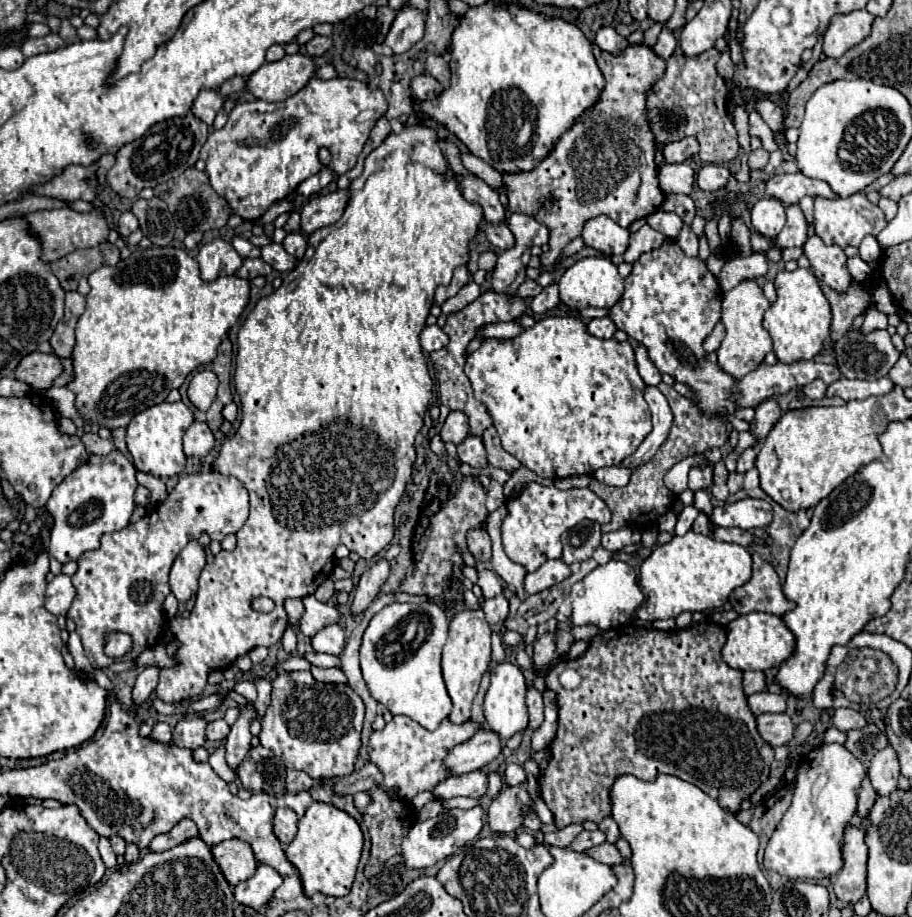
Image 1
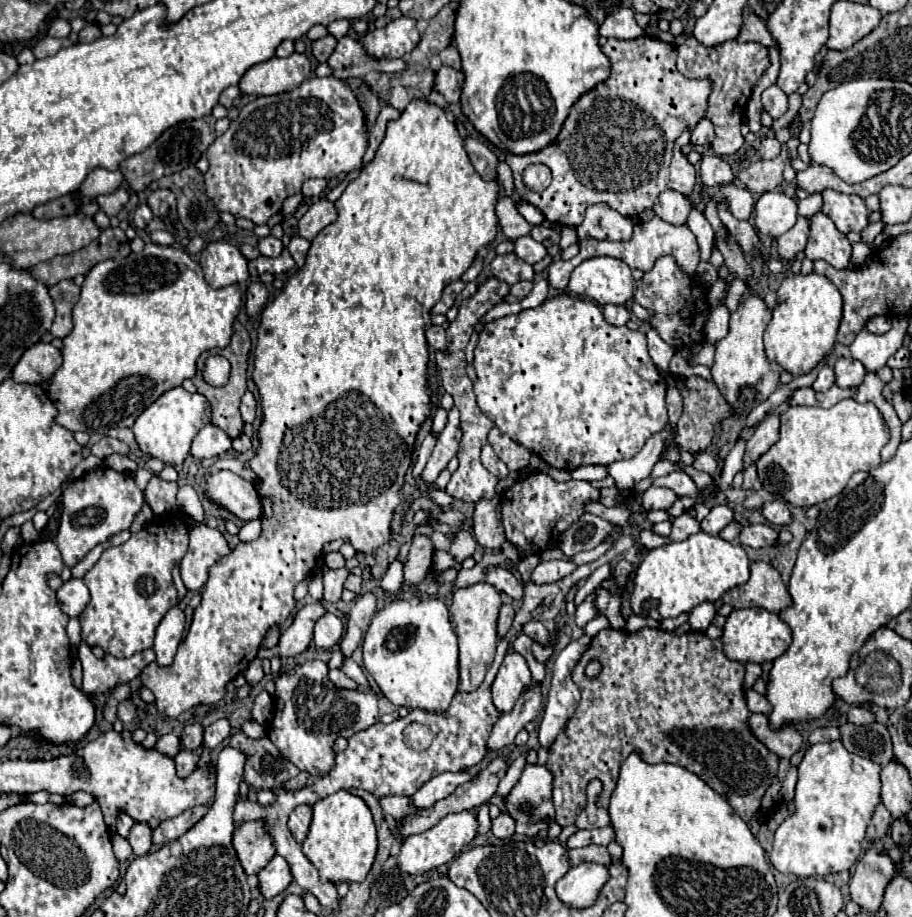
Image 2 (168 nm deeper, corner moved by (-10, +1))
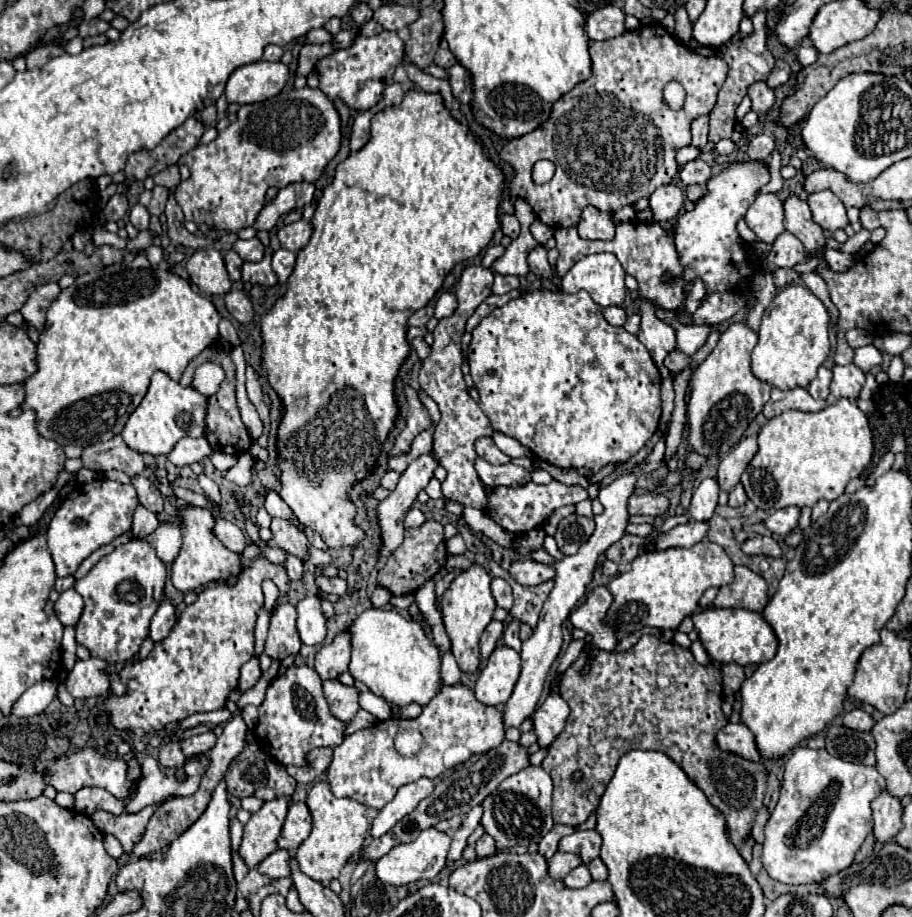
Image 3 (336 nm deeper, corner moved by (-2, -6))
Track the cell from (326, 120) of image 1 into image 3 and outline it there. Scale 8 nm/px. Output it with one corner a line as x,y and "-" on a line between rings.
319,88
287,90
259,104
245,104
239,108
237,118
229,124
227,130
219,132
213,142
207,146
197,146
185,154
185,164
191,170
191,176
183,180
175,190
175,200
181,206
185,220
195,224
211,224
217,230
237,232
241,228
253,226
255,216
265,204
267,188
285,188
291,182
315,182
323,168
335,158
341,142
339,114
333,108
331,100
319,92

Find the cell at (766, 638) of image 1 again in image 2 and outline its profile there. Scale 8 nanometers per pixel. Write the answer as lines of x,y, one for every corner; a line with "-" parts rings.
739,609
733,611
727,617
727,623
723,627
723,651
731,661
739,663
765,663
775,661
781,657
789,645
791,645
791,629
777,613
771,613
767,609

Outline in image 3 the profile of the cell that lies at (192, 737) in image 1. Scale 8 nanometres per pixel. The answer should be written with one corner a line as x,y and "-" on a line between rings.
167,742
161,746
159,750
159,764
165,768
177,768
179,764
183,764
183,760
187,760
183,756
183,752
179,752
179,744
177,742

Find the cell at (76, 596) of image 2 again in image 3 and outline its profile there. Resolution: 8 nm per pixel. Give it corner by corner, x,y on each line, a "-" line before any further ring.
75,588
65,590
55,602
55,614
63,626
75,626
83,612
83,598

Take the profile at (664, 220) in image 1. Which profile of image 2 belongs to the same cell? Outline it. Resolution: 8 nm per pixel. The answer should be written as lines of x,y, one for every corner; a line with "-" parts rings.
661,193
653,205
653,211
657,217
661,217
663,221
671,223
671,225
685,225
687,217
691,213
691,205
687,201
687,197
683,197
681,193

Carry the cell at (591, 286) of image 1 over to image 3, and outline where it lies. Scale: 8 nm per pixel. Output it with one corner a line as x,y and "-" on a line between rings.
599,252
599,254
589,254
585,258
581,258
579,262
573,264
573,268
561,278
561,290
563,292
569,292
569,294
575,294
579,290
587,290
589,296
599,304
603,306
603,314
605,314
605,320
613,326
623,326
625,324
625,310
619,306
623,304
625,296
627,296
627,288
625,288
625,270
621,268
619,260
609,254
609,252

